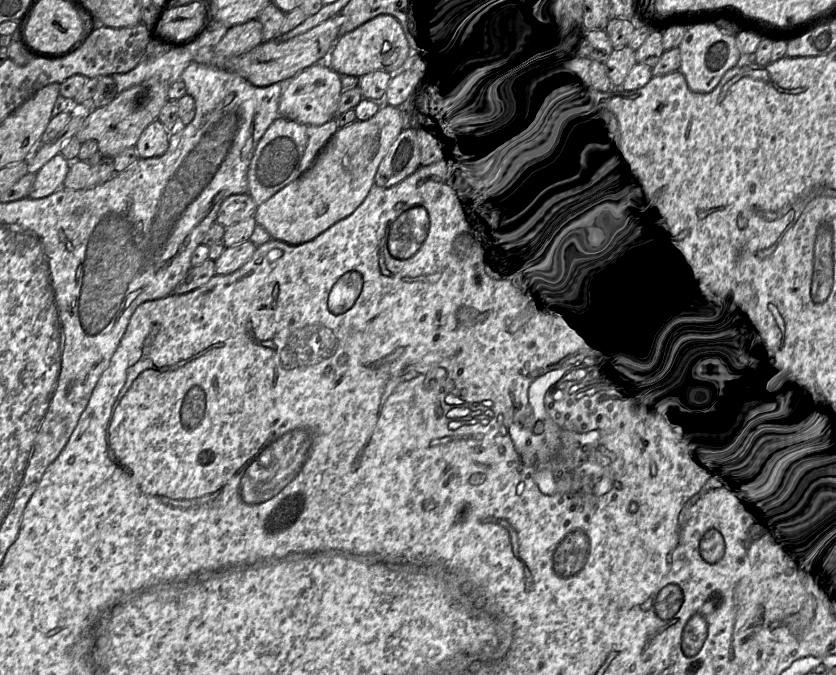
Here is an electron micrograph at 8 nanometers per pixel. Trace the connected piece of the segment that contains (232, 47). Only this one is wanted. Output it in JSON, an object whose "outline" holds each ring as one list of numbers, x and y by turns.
{"outline":[[258,19,232,26,214,47,224,55,240,55,264,42,264,26]]}

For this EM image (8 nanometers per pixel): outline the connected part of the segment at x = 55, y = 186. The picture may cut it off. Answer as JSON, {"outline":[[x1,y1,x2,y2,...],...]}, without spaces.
{"outline":[[61,153,56,154,36,173,36,179,28,197,44,198,63,187,72,162]]}

